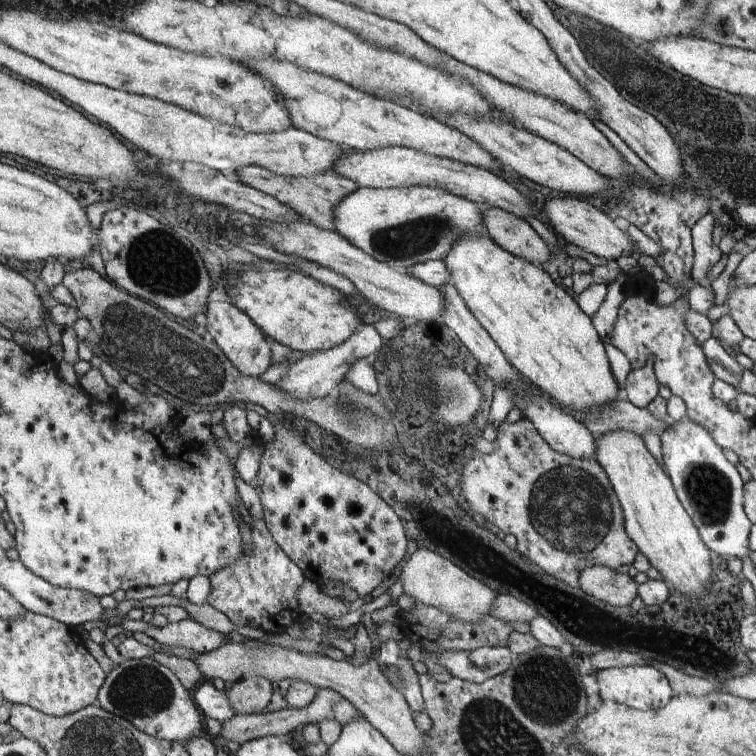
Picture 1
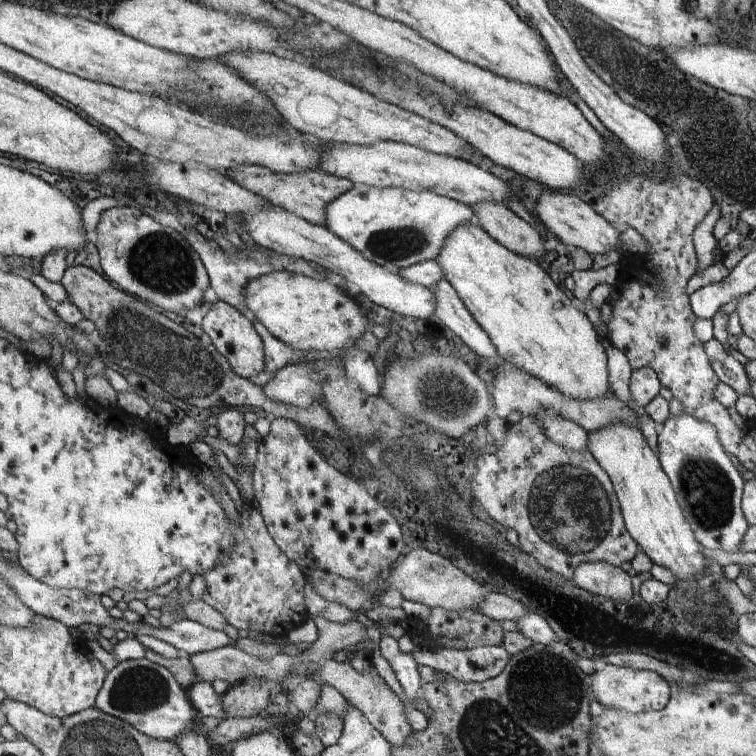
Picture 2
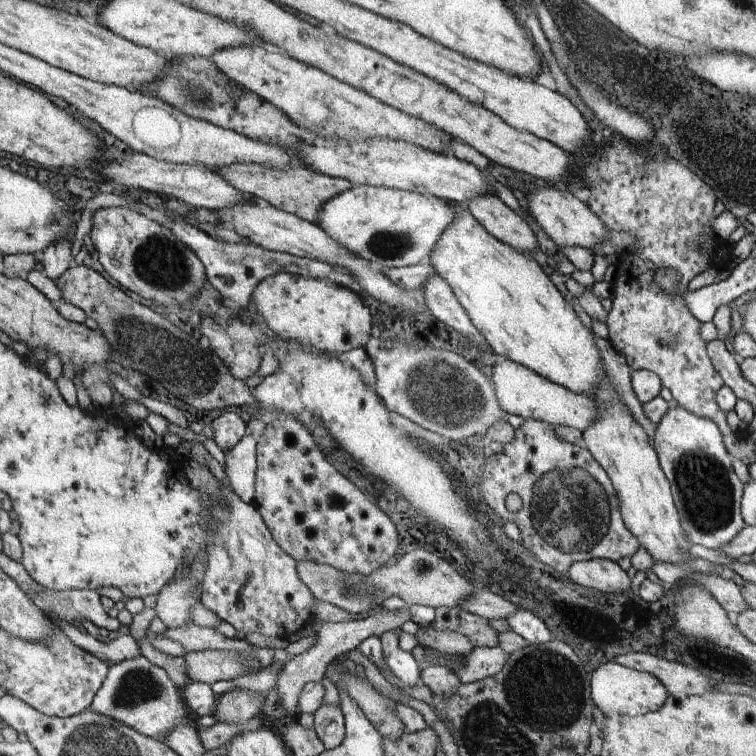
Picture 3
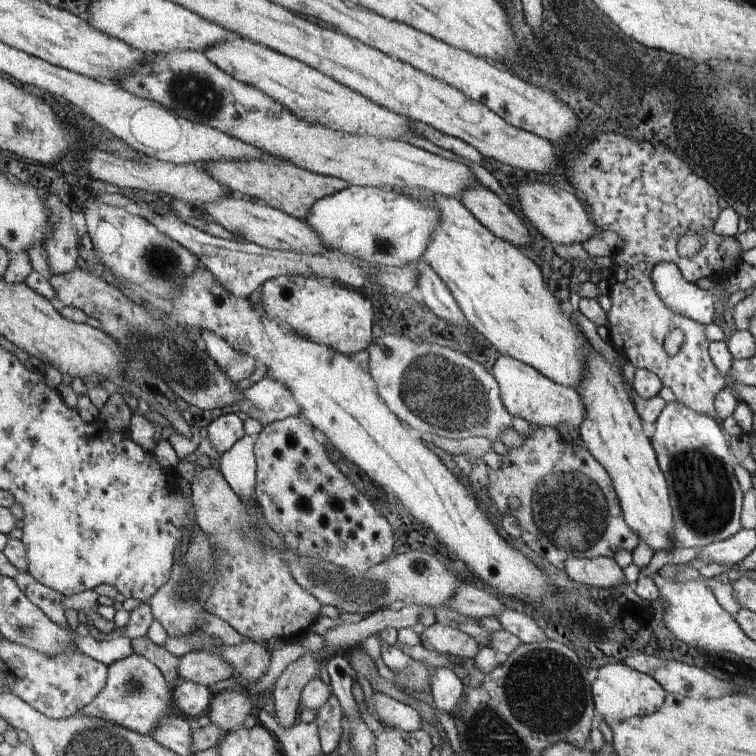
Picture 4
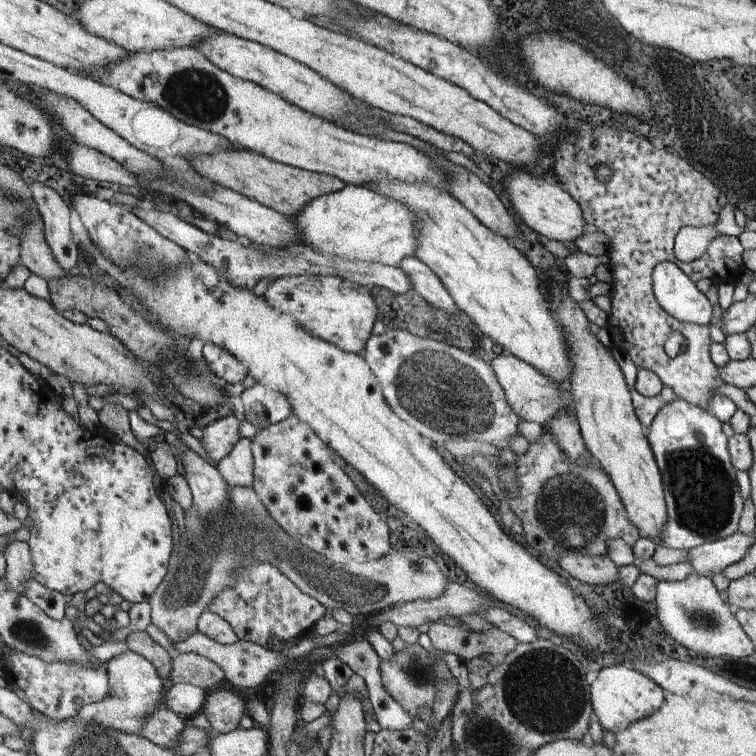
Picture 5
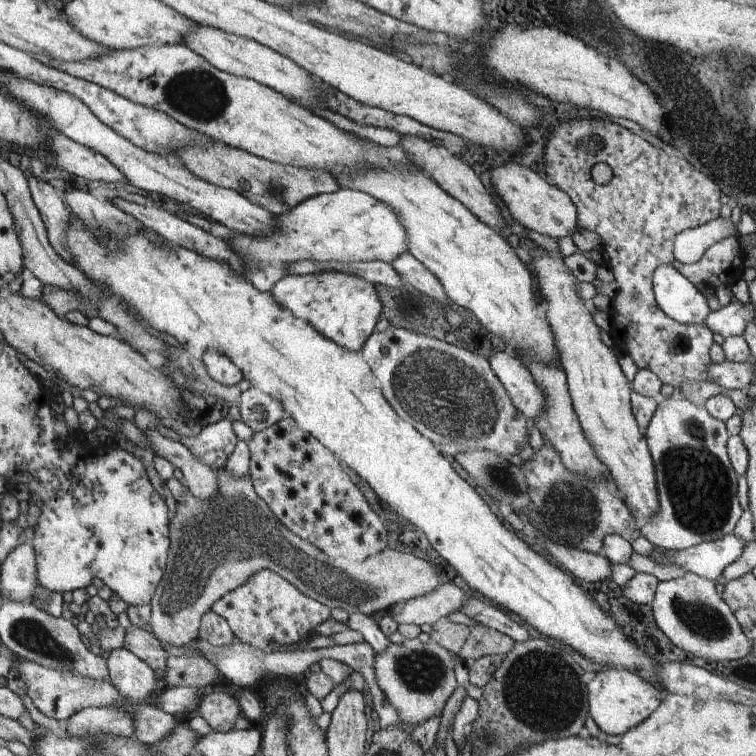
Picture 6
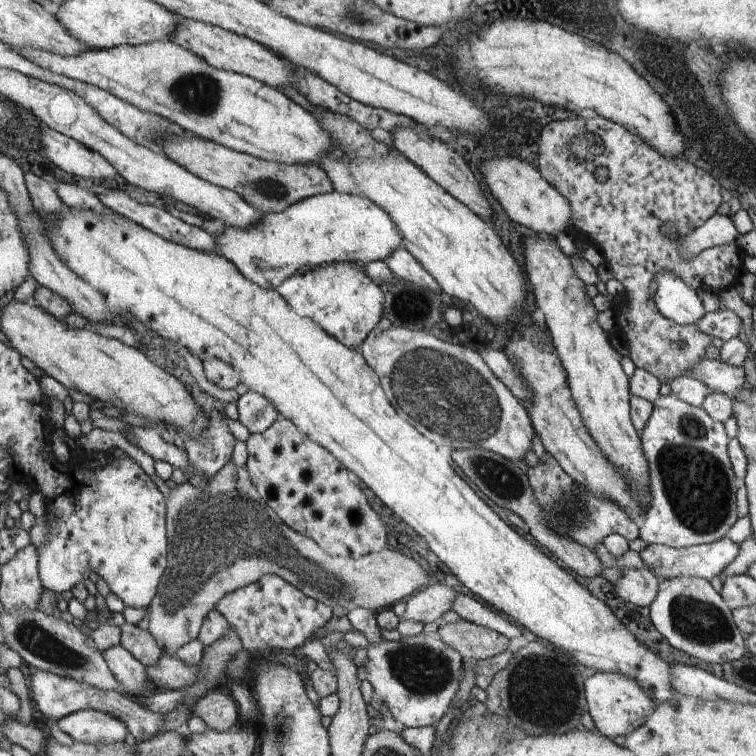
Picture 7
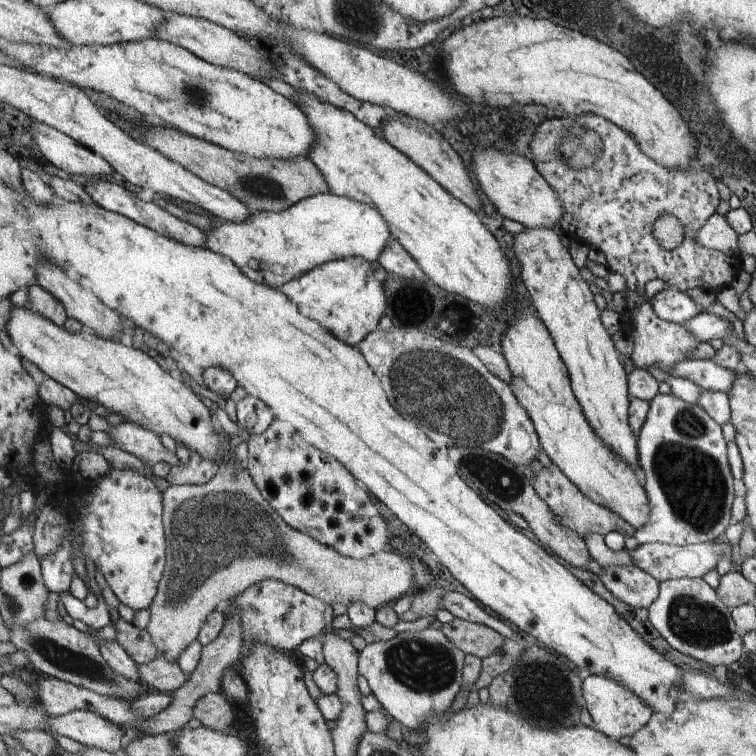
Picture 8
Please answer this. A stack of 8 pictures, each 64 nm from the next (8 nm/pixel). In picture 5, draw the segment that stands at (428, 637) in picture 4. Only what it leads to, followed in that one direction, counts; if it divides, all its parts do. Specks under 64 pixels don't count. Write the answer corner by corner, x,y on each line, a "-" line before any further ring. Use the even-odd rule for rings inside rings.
442,619
429,623
427,634
434,648
444,653
452,652
465,662
487,654
507,655
519,643
513,636
496,627
474,632
462,626
450,626

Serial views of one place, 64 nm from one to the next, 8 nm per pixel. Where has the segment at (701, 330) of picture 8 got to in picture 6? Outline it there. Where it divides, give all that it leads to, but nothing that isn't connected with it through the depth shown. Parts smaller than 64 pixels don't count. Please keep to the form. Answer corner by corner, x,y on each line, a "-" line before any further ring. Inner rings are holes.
752,302
730,303
722,306
721,309
712,310
706,316
704,326
707,326
712,333
720,334
722,338
740,336
743,334
746,324
754,319
754,308
755,305

